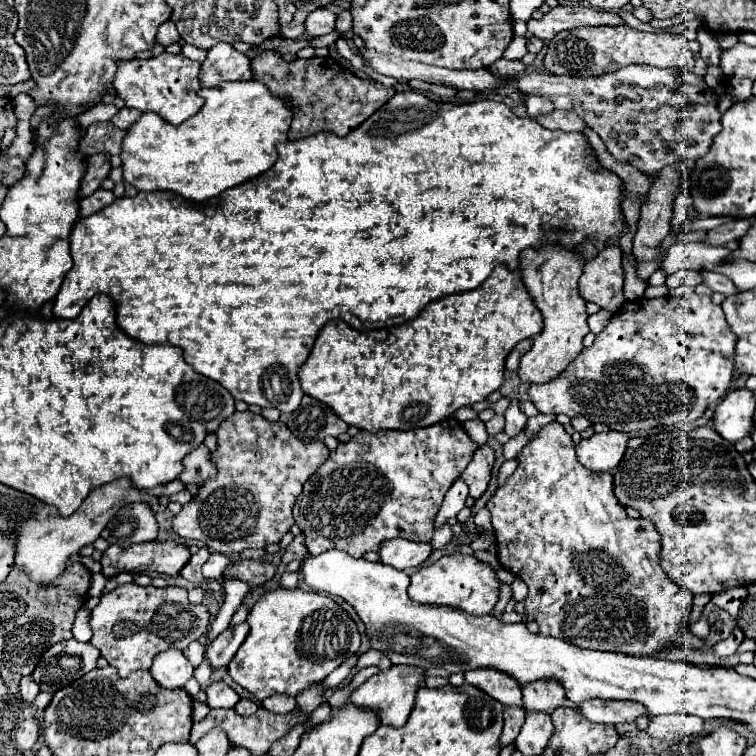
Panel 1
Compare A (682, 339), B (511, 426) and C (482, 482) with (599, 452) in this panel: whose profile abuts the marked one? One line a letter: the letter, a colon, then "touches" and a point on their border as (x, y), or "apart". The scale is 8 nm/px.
A: touches (619, 431)
B: apart
C: apart

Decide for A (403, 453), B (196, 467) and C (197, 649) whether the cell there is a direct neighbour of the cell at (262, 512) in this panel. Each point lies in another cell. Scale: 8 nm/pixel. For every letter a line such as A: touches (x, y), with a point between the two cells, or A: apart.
A: touches (304, 484)
B: touches (214, 467)
C: apart

